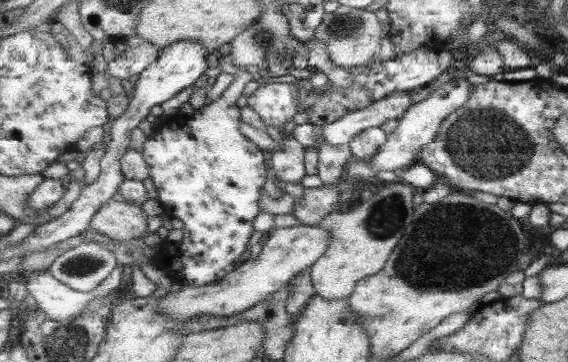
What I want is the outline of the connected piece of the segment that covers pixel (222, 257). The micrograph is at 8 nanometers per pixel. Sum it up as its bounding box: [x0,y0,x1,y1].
[144,69,267,286]

